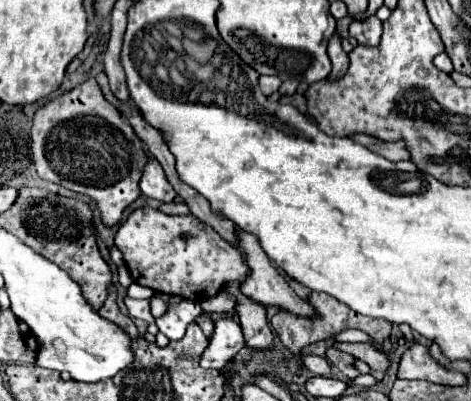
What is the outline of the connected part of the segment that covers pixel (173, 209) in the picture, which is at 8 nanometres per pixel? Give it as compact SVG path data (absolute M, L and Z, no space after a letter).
M172 201L172 203L162 203L160 205L160 211L162 213L168 213L168 215L188 215L188 205L186 203L180 203L180 201Z

